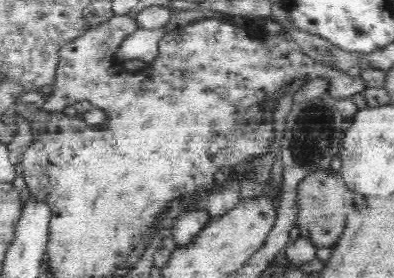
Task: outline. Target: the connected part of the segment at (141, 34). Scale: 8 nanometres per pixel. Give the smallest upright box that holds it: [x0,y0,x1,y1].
[115,28,166,65]

